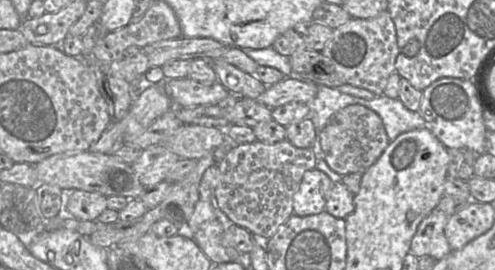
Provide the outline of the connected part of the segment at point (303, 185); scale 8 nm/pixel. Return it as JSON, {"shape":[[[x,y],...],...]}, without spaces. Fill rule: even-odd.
{"shape":[[[318,169],[306,171],[293,195],[293,214],[304,217],[325,211],[332,184],[333,182],[324,172]]]}

